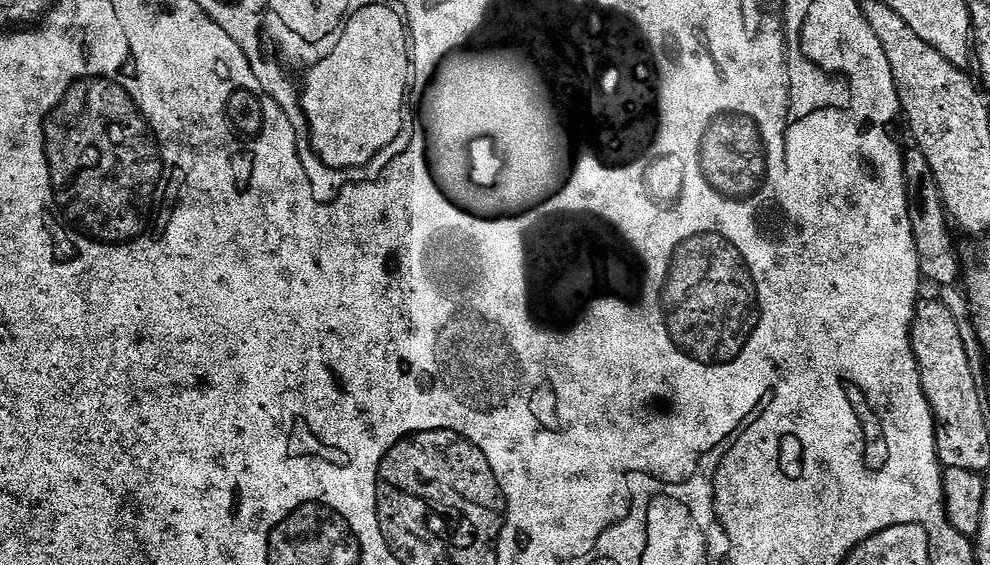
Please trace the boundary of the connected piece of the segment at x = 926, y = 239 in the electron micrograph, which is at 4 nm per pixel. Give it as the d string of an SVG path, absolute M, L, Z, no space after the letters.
M912 146L912 149L909 147L904 153L904 177L908 181L908 194L914 209L912 224L916 231L921 273L927 279L929 276L936 284L952 284L962 276L960 252L956 249L955 238L952 237L953 225L944 205L944 195L940 192L938 182L934 178L934 170L926 154L919 146Z

